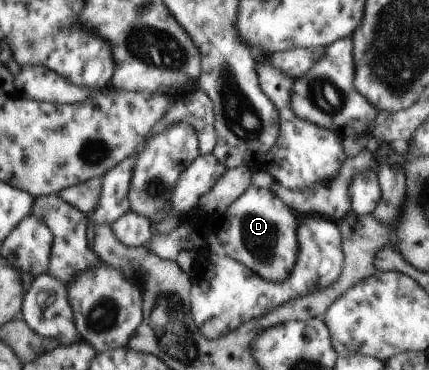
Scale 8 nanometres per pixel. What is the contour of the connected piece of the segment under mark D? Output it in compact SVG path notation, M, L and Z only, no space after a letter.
M252 184L221 219L219 230L209 242L211 252L219 257L231 256L240 259L245 266L260 274L261 278L271 282L285 282L297 262L298 219L299 216L291 208L287 208L283 200L275 196L271 189L259 188Z

